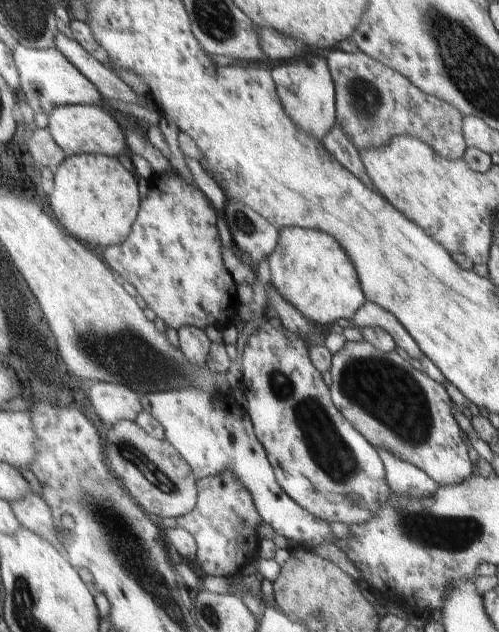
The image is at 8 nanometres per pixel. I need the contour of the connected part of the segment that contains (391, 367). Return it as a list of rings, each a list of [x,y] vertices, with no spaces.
[[[349,341],[345,348],[334,355],[332,363],[331,394],[335,405],[363,433],[375,448],[389,449],[403,461],[409,461],[430,477],[439,486],[457,485],[468,481],[473,476],[473,463],[469,459],[469,445],[463,439],[463,431],[455,421],[453,399],[449,397],[445,385],[433,381],[426,372],[415,367],[417,363],[407,361],[399,351],[385,353],[371,343],[363,341]]]

